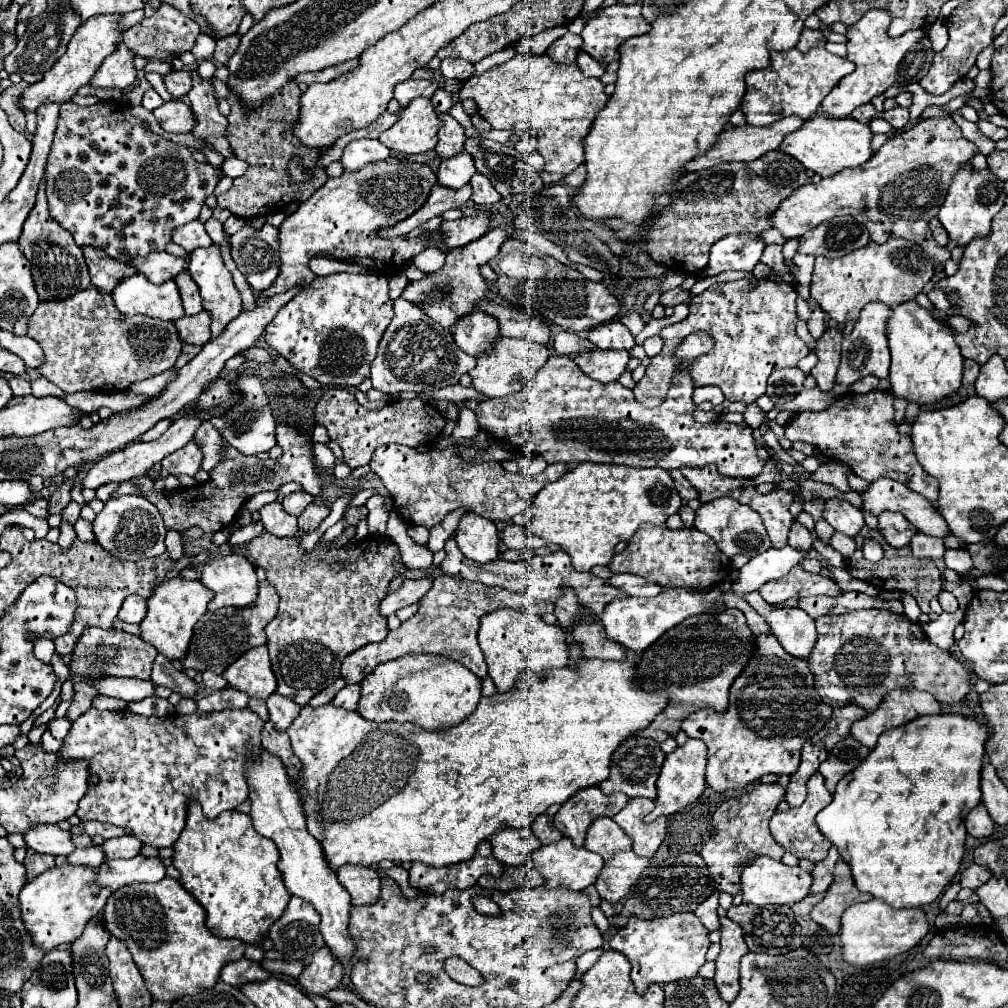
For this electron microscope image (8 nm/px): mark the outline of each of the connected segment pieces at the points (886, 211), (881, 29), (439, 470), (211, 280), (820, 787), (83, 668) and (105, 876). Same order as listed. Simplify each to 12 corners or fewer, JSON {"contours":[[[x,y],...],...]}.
{"contours":[[[951,115],[889,139],[863,167],[799,187],[773,213],[793,239],[837,215],[871,241],[935,243],[953,171],[977,145]],[[867,11],[847,31],[855,71],[821,101],[849,117],[893,85],[917,83],[933,47],[923,31],[887,35]],[[457,445],[379,447],[369,465],[407,523],[433,529],[467,507],[489,521],[523,513],[547,483]],[[219,245],[191,251],[189,273],[217,337],[241,311]],[[821,773],[801,807],[777,813],[769,827],[797,859],[823,861],[833,843],[815,823],[833,795]],[[87,627],[69,671],[149,679],[157,649]],[[159,857],[103,861],[97,881],[115,891],[165,877]]]}

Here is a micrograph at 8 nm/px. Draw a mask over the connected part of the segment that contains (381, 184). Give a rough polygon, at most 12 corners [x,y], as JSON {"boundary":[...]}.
{"boundary":[[395,157],[345,169],[279,227],[273,297],[329,255],[389,277],[439,233],[377,235],[437,177]]}

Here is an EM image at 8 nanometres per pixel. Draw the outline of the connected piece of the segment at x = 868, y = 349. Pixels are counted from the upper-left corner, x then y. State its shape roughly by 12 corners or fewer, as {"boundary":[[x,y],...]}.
{"boundary":[[867,303],[843,337],[835,395],[889,377],[891,307]]}

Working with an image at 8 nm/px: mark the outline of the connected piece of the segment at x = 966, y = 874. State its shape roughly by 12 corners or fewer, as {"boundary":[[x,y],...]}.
{"boundary":[[973,863],[961,873],[961,887],[977,889],[991,879]]}

